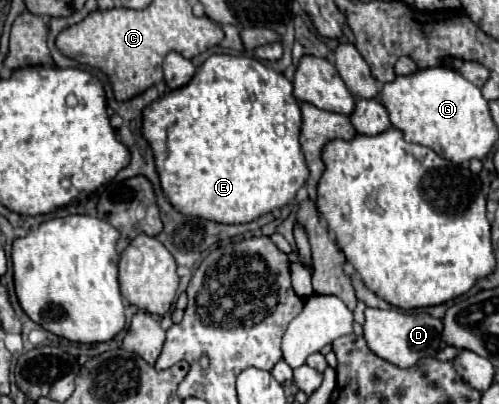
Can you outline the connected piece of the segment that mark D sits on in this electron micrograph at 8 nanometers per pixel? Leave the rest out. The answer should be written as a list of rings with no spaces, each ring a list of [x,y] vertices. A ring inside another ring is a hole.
[[[367,308],[365,310],[365,340],[369,348],[383,360],[399,366],[399,368],[411,368],[415,362],[423,358],[435,358],[435,354],[445,346],[441,334],[443,334],[443,322],[437,318],[431,318],[429,314],[401,314],[395,308],[379,310],[379,308]]]

